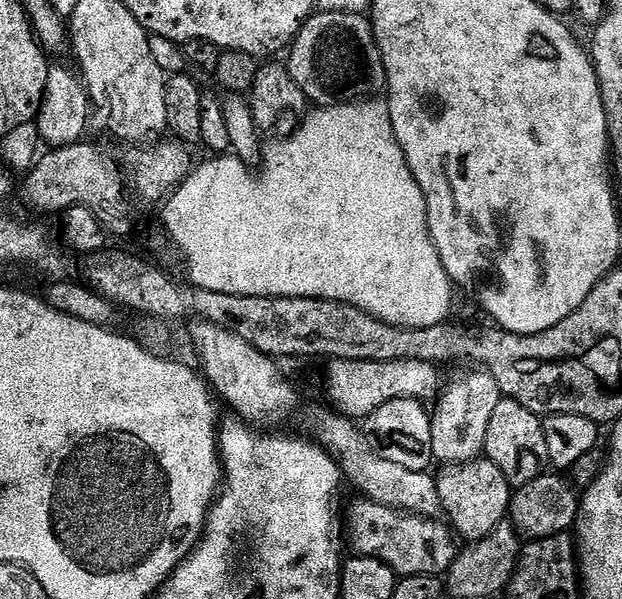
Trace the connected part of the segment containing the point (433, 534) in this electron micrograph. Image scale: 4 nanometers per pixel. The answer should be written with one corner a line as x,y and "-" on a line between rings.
359,501
353,504
352,515
349,518
347,515
346,518
346,542
353,555
374,556
378,560
390,564
390,568
394,568
401,576
447,575
448,569
452,567
456,559
458,545
456,546
457,539
454,537
453,531
443,521
440,523
440,520
436,518
419,518
416,514
388,508
377,502

